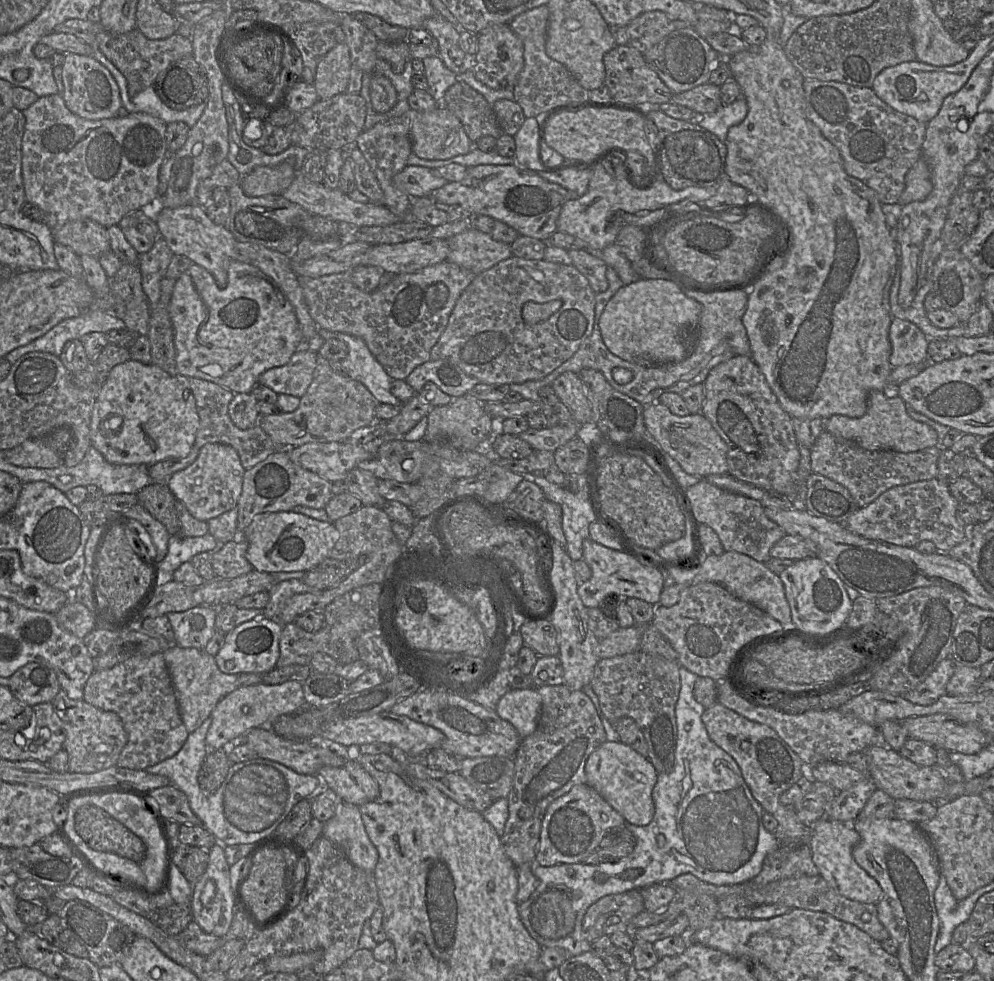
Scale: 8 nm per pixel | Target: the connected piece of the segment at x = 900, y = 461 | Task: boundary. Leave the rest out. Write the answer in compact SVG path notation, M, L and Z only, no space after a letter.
M824 430L810 448L810 464L812 473L826 476L843 485L858 507L864 507L894 486L935 478L941 450L942 447L933 446L909 453L893 450L869 451L854 441Z

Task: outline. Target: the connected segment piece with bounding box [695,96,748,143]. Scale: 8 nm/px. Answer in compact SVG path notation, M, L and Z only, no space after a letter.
M741 96L728 105L723 105L714 113L695 115L695 123L713 133L720 141L725 142L730 127L740 124L748 113L745 98Z

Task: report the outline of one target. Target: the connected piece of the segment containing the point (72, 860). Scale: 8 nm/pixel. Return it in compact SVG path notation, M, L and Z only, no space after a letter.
M38 844L9 850L12 857L12 879L34 880L46 888L70 885L84 868L77 857L53 856Z

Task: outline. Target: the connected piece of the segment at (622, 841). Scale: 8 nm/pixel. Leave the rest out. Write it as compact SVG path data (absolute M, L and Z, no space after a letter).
M624 825L614 827L607 833L607 841L611 844L605 847L599 847L589 856L584 858L582 863L600 864L605 862L616 862L621 858L628 856L635 847L635 837L627 830Z

